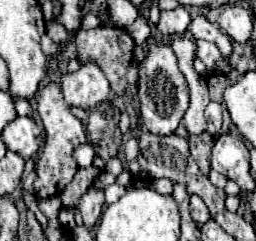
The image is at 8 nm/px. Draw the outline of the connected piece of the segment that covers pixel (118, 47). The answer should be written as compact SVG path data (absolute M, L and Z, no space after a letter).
M96 27L80 29L76 33L78 59L94 59L104 75L110 81L110 87L116 93L122 93L126 87L126 67L134 57L134 39L122 27Z

